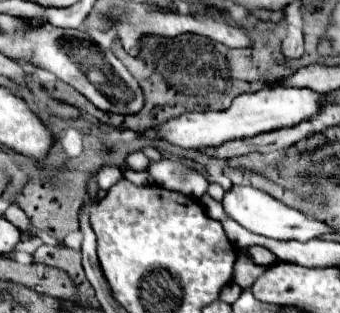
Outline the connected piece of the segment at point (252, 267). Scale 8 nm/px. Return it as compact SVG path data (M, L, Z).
M238 253L238 259L236 259L236 267L234 267L234 281L246 289L246 287L252 287L256 277L262 275L266 271L267 267L256 265L252 263L244 253Z

